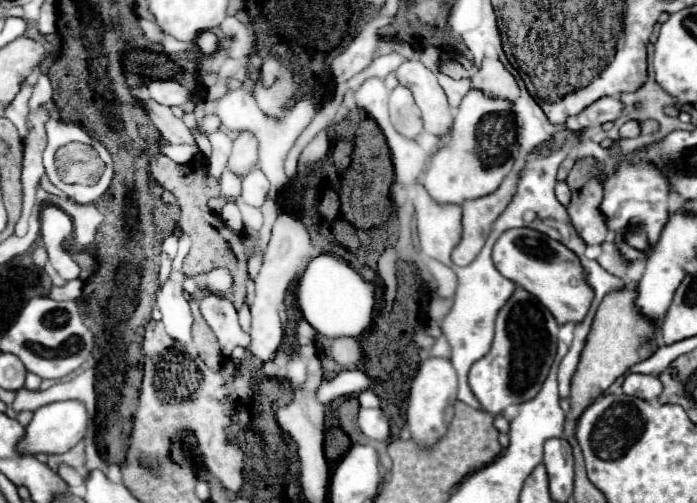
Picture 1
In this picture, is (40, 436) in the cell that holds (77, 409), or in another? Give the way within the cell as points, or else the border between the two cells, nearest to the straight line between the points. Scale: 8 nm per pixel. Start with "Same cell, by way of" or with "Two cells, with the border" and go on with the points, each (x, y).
Same cell, by way of (57, 422)

